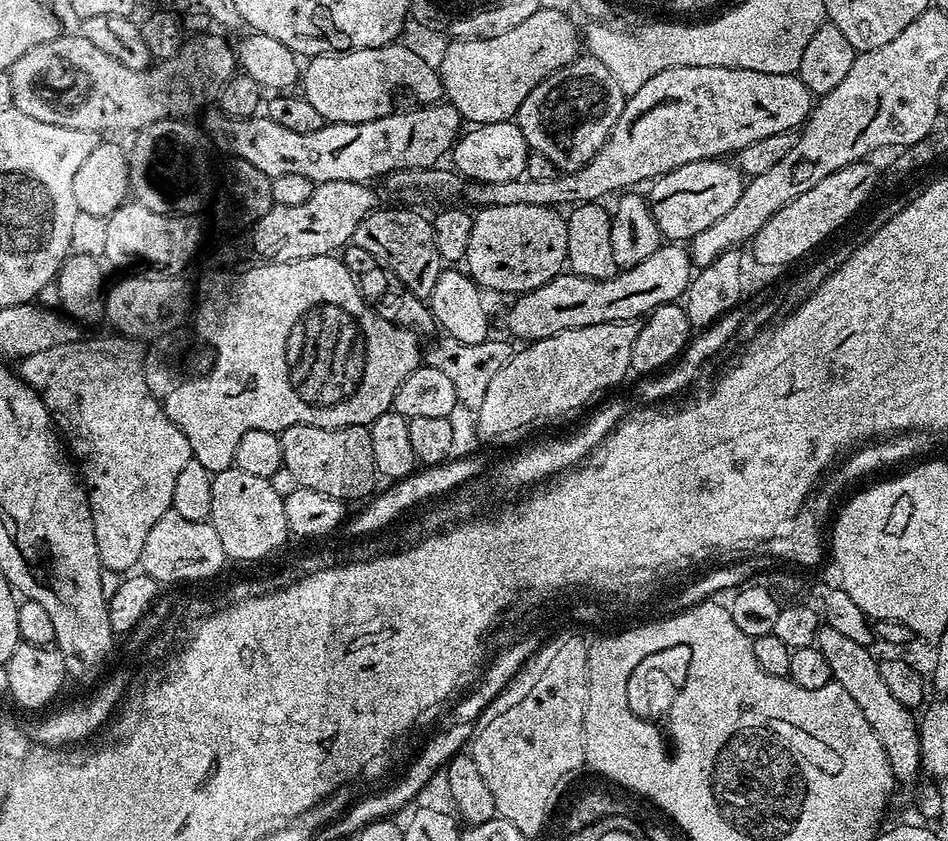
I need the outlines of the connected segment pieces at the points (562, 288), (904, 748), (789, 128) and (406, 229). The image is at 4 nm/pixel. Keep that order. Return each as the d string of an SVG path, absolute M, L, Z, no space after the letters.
M664 242L658 250L654 250L654 254L650 254L650 258L646 258L646 262L638 262L632 268L617 271L616 275L608 280L591 280L575 274L561 274L549 284L517 295L513 299L516 301L513 302L512 309L508 312L508 328L518 339L524 340L520 342L531 342L550 338L562 330L574 330L582 326L636 322L659 305L679 301L687 293L688 283L692 281L693 275L694 265L689 249L680 242Z
M827 626L821 627L817 632L815 647L820 649L826 662L830 662L833 681L840 684L842 690L854 698L854 702L858 702L866 722L870 722L878 742L882 742L882 750L886 750L893 777L897 781L914 779L922 772L918 720L917 717L912 717L915 716L913 709L902 706L902 702L890 694L890 686L882 682L877 657L872 657L865 645L854 642L851 638L846 638L846 634L838 634L838 630Z
M682 66L681 68L671 68L670 70L662 70L658 74L654 74L654 78L650 78L650 82L646 82L646 86L642 86L642 90L638 90L633 96L627 97L624 102L624 109L618 118L618 122L614 126L614 130L606 138L606 142L602 146L602 150L598 150L598 154L594 158L590 158L590 162L583 164L580 169L571 174L557 174L552 178L521 178L511 180L510 182L490 182L492 187L498 188L498 202L502 206L518 206L525 204L526 206L561 206L560 204L568 204L567 206L575 206L581 202L600 202L605 198L607 192L623 193L625 190L636 186L639 180L651 182L658 176L664 176L667 172L673 172L678 166L689 164L690 162L698 162L699 160L711 160L713 158L724 158L729 154L735 153L737 150L750 146L750 142L758 142L758 138L770 138L774 134L782 134L783 132L792 132L799 129L804 121L808 119L814 107L814 97L802 81L799 75L793 74L766 74L758 70L746 70L745 68L727 68L726 66Z
M377 207L372 215L365 218L362 226L358 226L354 244L359 251L379 260L388 271L416 296L427 298L434 290L434 282L438 282L438 274L442 270L442 261L438 254L438 246L434 246L434 226L431 219L412 208Z

